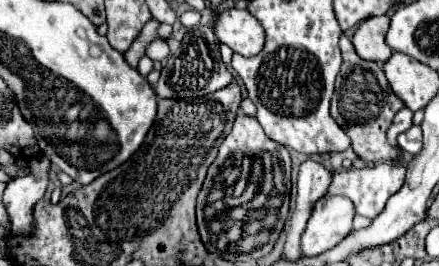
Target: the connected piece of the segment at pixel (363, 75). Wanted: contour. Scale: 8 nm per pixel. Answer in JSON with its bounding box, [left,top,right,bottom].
[332,35,404,163]

